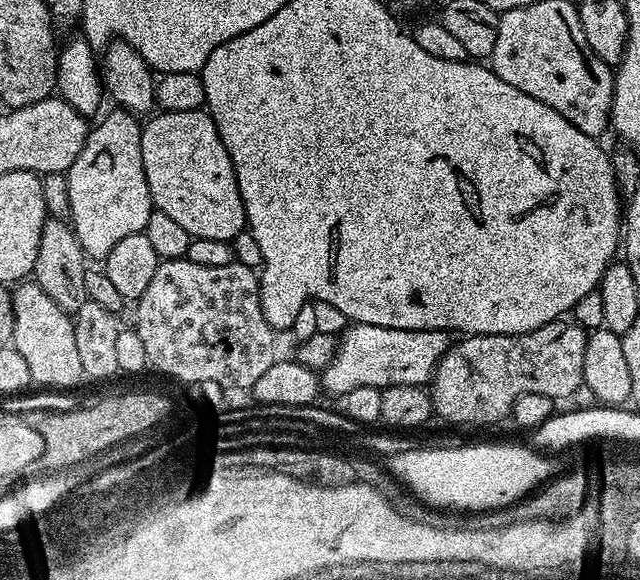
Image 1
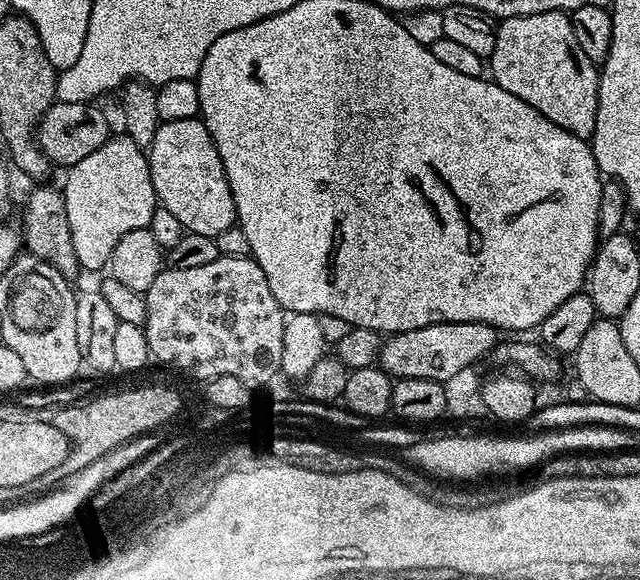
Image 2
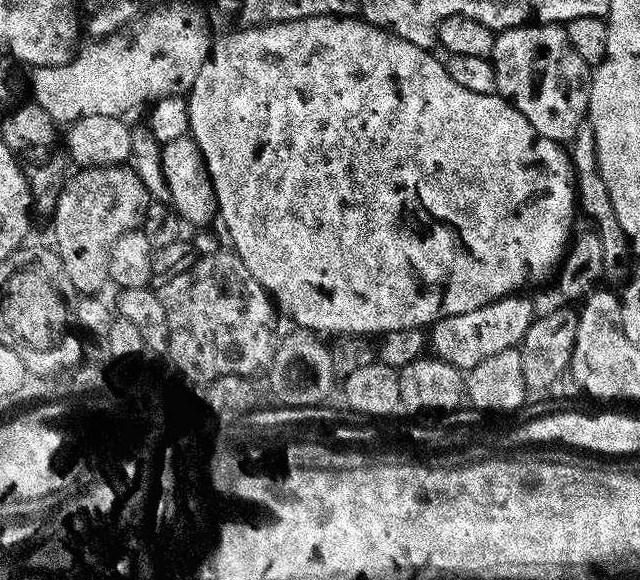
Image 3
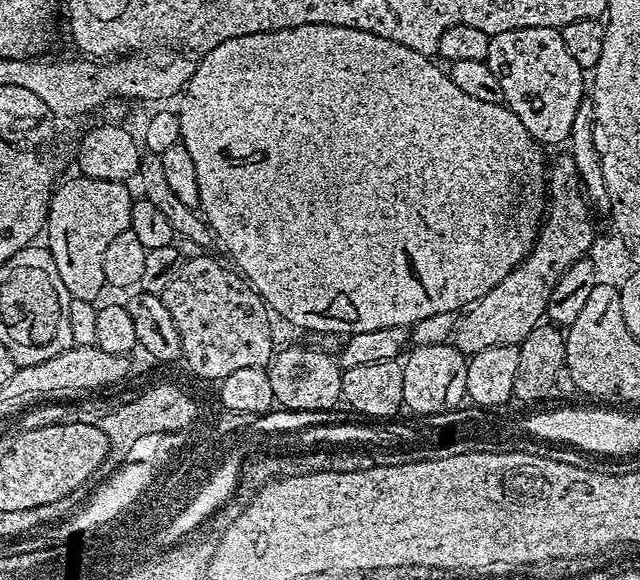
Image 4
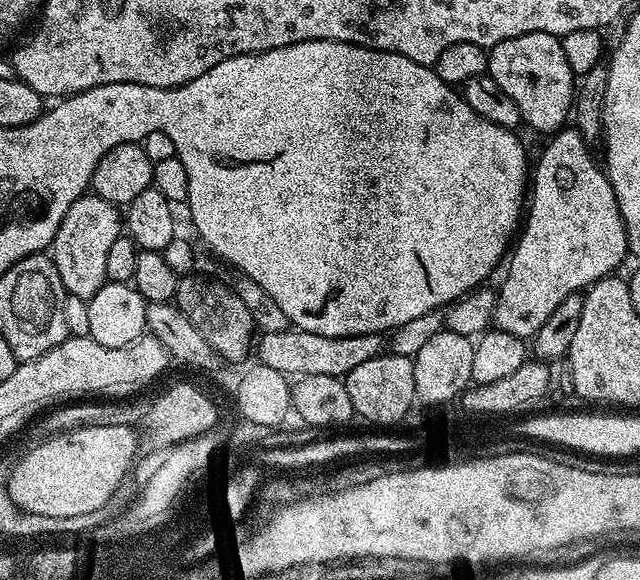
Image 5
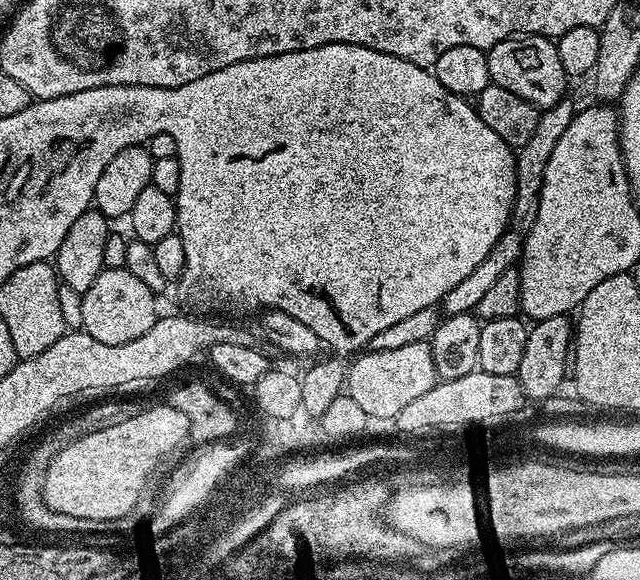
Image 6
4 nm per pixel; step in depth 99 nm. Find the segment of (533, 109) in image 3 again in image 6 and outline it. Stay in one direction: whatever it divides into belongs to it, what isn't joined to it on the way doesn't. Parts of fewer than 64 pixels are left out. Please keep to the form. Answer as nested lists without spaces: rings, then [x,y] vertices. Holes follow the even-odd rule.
[[[527,34],[509,36],[507,40],[487,49],[487,53],[492,83],[510,90],[510,94],[518,94],[518,98],[541,110],[554,107],[560,100],[565,99],[567,92],[564,91],[570,84],[570,78],[562,70],[558,50],[549,37]]]

